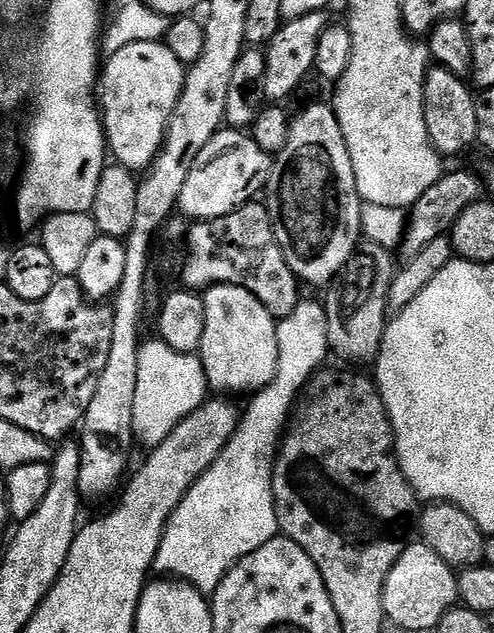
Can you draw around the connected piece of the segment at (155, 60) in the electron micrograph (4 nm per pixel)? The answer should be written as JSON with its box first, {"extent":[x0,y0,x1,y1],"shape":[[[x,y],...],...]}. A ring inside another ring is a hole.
{"extent":[99,39,186,175],"shape":[[[161,39],[130,43],[104,58],[99,69],[99,112],[105,127],[105,143],[116,164],[127,167],[134,175],[148,170],[153,164],[165,139],[165,128],[169,125],[175,103],[179,101],[186,72],[184,63],[171,55]]]}

